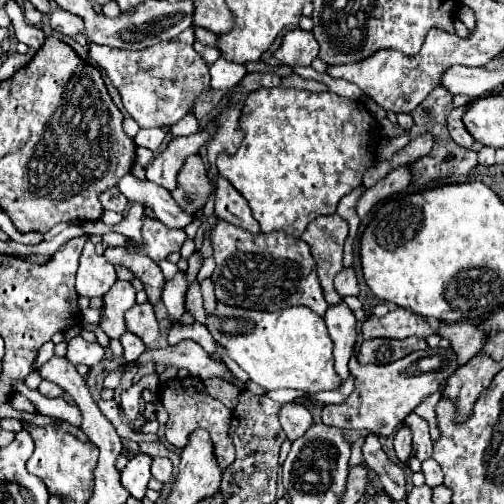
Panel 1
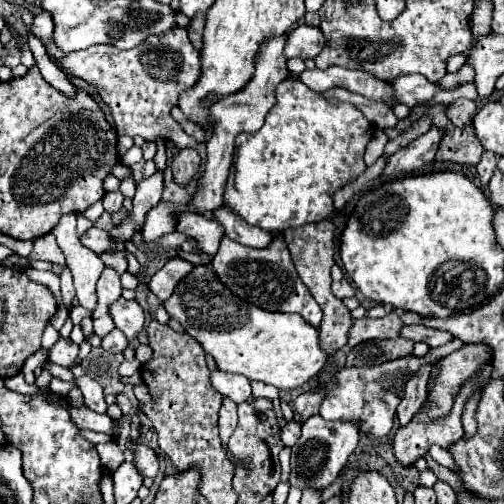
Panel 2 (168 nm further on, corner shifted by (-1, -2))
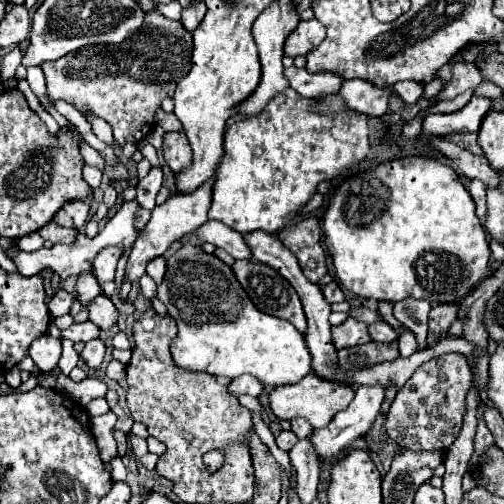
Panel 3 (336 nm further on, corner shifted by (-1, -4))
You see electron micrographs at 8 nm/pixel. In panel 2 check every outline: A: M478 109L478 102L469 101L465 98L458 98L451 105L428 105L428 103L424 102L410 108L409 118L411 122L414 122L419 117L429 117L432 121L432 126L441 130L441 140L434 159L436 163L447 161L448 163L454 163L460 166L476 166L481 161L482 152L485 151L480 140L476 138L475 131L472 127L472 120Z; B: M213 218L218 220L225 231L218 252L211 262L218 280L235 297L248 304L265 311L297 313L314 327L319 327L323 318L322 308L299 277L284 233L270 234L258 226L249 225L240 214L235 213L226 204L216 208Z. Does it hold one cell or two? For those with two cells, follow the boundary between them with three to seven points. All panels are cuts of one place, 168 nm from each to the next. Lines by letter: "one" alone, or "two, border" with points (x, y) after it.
A: two, border (449, 105), (446, 113), (451, 121), (459, 128), (471, 127)
B: two, border (273, 234), (264, 247), (258, 248), (247, 246), (225, 235)

